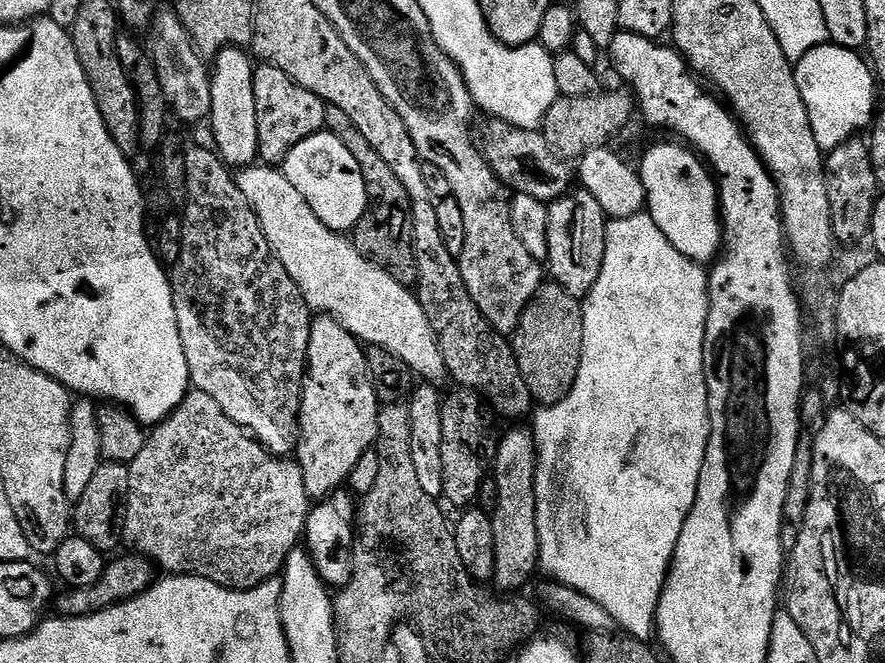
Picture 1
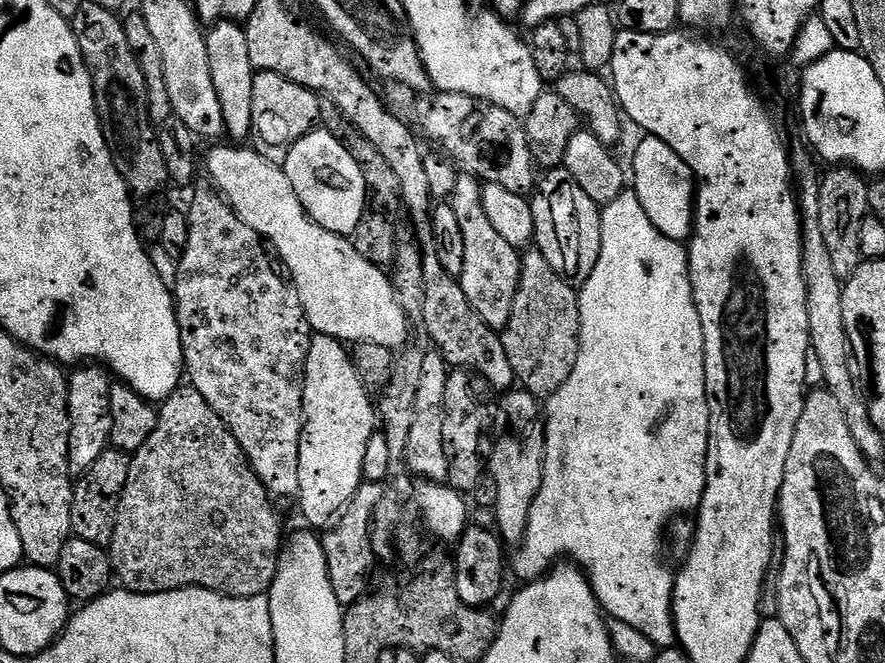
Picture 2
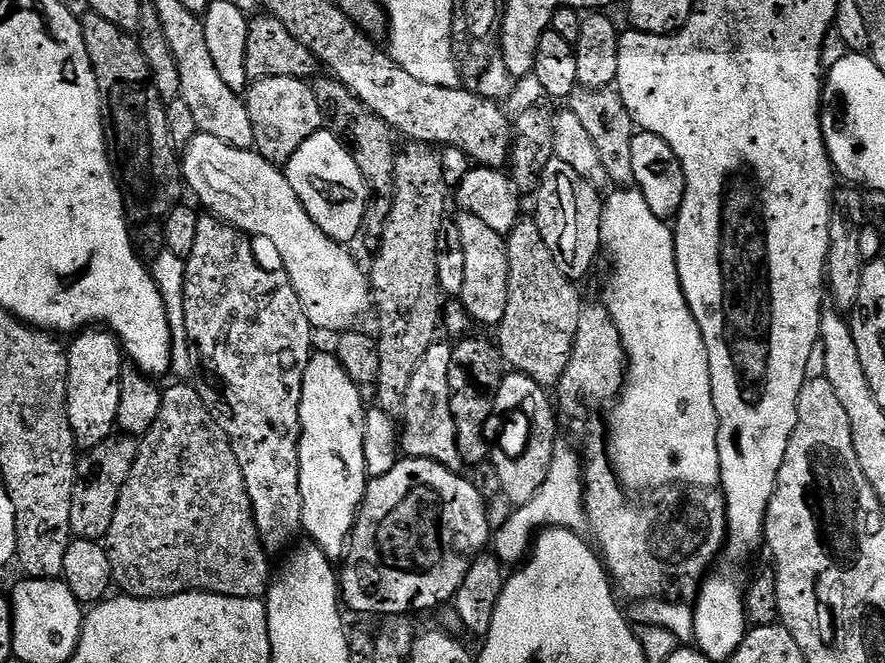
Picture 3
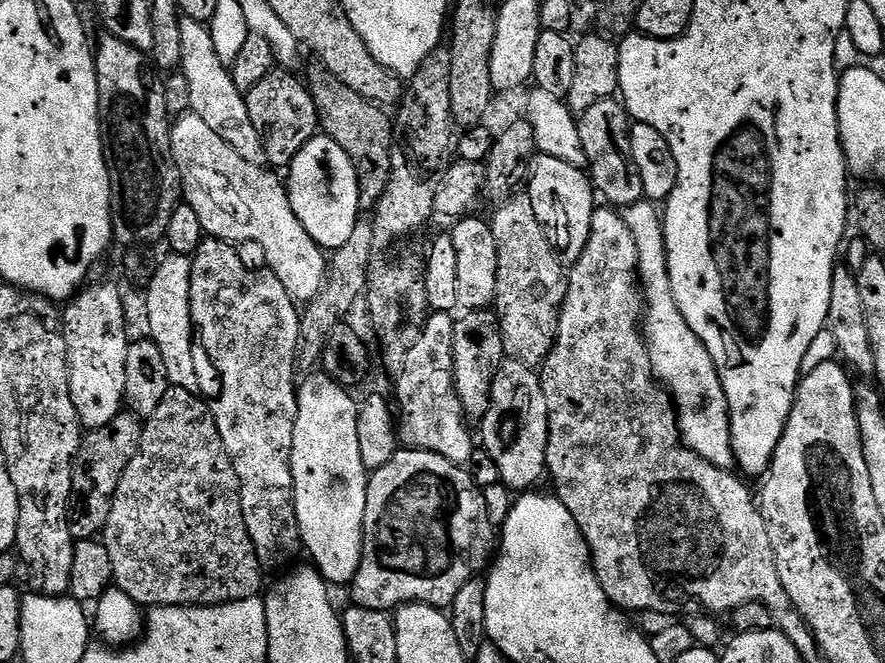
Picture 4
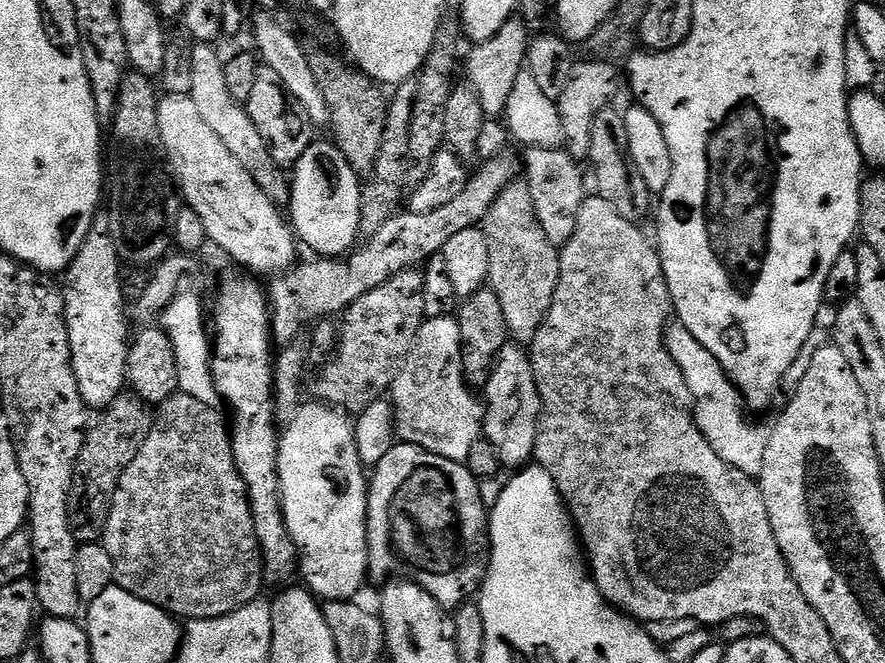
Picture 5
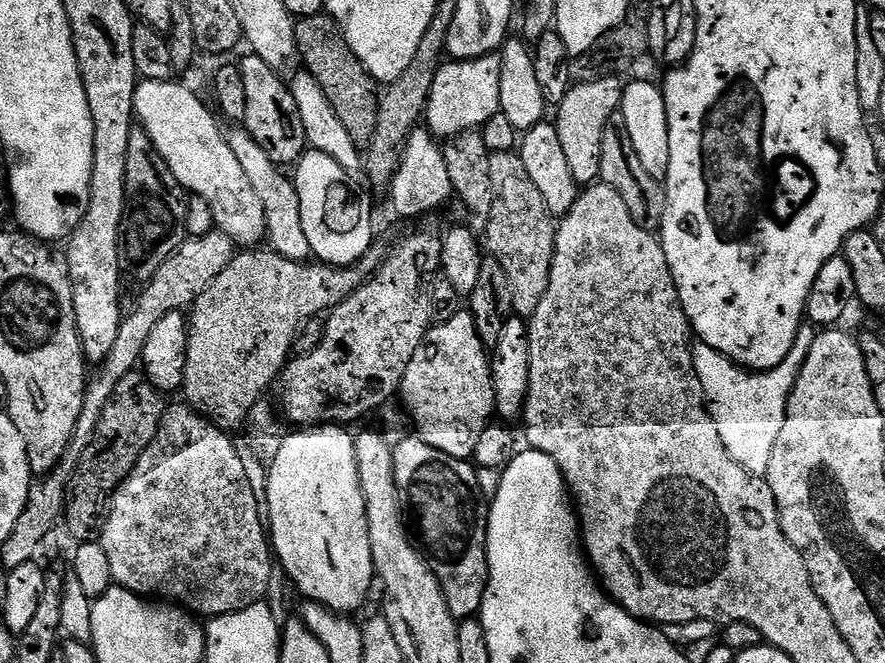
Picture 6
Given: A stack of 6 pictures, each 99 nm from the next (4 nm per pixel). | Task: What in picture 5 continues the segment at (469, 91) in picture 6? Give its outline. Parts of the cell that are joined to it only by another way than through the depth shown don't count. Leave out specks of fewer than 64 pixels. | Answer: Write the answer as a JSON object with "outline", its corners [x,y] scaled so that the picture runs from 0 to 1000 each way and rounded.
{"outline":[[[580,27],[572,33],[572,39],[567,39],[567,45],[563,45],[563,51],[558,51],[558,57],[554,57],[547,66],[537,68],[528,80],[522,97],[523,113],[524,109],[529,113],[528,125],[540,142],[545,166],[553,176],[565,178],[573,170],[581,122],[594,103],[598,59],[599,48],[591,30]]]}

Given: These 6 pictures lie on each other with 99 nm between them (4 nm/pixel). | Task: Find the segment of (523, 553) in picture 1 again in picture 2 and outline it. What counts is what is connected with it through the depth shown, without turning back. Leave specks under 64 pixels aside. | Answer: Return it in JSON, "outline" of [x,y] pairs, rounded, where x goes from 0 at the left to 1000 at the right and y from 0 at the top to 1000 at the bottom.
{"outline":[[[579,588],[571,597],[574,599],[569,603],[569,621],[579,638],[579,653],[567,659],[557,673],[556,689],[553,686],[549,694],[549,712],[563,732],[559,801],[571,822],[586,824],[594,811],[603,751],[608,751],[608,739],[612,739],[615,686],[617,685],[616,629],[612,626],[611,605],[600,597],[598,591]]]}

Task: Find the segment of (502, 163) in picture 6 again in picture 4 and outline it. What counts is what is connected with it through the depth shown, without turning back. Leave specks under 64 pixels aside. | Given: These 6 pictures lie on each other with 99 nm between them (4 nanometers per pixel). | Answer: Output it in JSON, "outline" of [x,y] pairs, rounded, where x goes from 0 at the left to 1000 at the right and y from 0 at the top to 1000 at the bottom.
{"outline":[[[589,293],[582,296],[579,302],[573,302],[571,308],[564,309],[559,318],[560,321],[558,321],[557,326],[554,326],[554,336],[558,347],[558,367],[563,371],[563,437],[560,439],[558,469],[565,484],[569,535],[575,543],[584,543],[594,552],[609,557],[611,551],[614,551],[615,541],[621,534],[624,523],[628,520],[628,505],[631,504],[631,492],[633,490],[633,463],[636,462],[637,451],[642,442],[642,418],[640,415],[640,404],[634,394],[633,385],[631,385],[626,377],[626,371],[621,371],[621,365],[617,359],[617,353],[608,335],[608,329],[603,323],[603,311],[599,305],[597,294]]]}

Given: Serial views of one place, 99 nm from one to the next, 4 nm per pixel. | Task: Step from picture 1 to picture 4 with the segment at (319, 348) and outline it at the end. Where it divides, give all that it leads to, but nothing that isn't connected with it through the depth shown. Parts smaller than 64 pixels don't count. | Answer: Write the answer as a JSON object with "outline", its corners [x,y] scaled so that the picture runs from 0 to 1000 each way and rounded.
{"outline":[[[348,564],[338,575],[334,605],[337,606],[337,630],[332,643],[332,673],[330,674],[330,719],[332,721],[332,769],[337,775],[337,793],[339,795],[339,819],[342,831],[348,833],[351,849],[360,860],[363,869],[371,876],[372,882],[397,882],[398,873],[405,866],[405,854],[409,842],[409,824],[411,822],[411,777],[414,775],[414,739],[416,738],[417,710],[409,697],[409,683],[405,680],[405,624],[407,617],[403,605],[398,605],[399,593],[377,576],[365,564]]]}

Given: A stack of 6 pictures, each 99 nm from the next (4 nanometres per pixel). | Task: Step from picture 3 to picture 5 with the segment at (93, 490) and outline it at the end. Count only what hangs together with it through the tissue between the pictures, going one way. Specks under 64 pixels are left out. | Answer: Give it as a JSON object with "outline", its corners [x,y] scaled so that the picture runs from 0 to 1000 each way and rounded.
{"outline":[[[138,594],[123,615],[116,617],[114,627],[118,629],[110,640],[107,635],[95,659],[77,747],[77,786],[87,822],[106,821],[116,810],[133,727],[142,703],[151,697],[158,670],[165,667],[174,621],[155,597]]]}

